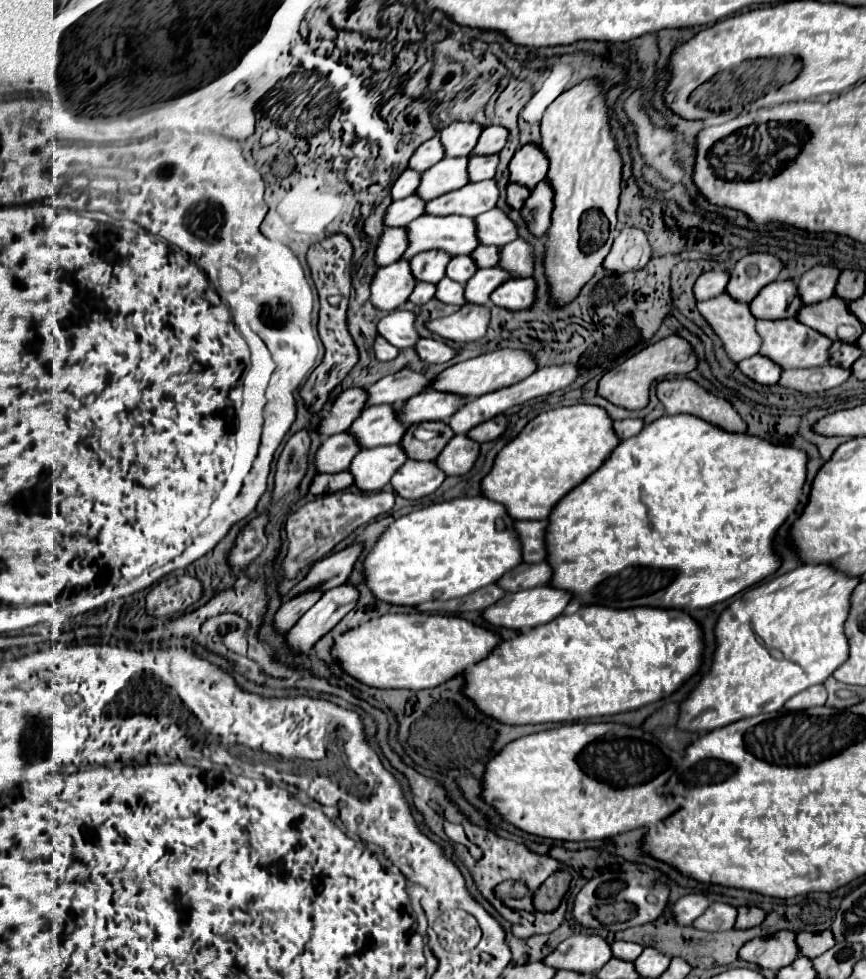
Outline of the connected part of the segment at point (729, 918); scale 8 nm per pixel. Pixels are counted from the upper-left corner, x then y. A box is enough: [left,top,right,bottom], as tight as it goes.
[693,902,737,932]

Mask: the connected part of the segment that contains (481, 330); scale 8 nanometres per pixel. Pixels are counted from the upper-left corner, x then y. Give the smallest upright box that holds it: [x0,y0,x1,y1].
[429,304,491,342]

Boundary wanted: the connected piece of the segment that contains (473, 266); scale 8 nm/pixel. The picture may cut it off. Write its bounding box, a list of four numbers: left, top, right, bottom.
[447,256,477,284]

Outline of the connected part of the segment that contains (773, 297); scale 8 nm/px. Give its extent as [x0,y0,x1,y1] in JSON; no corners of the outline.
[751,280,803,320]

